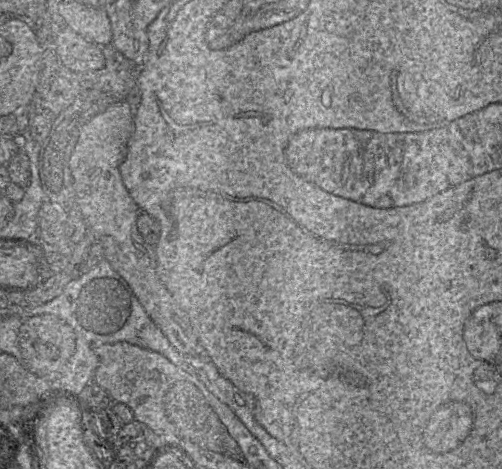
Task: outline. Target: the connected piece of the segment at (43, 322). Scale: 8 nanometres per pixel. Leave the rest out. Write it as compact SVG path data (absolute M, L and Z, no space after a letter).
M44 314L23 322L19 329L18 343L30 372L46 381L55 381L76 350L76 334L65 321L55 315Z

